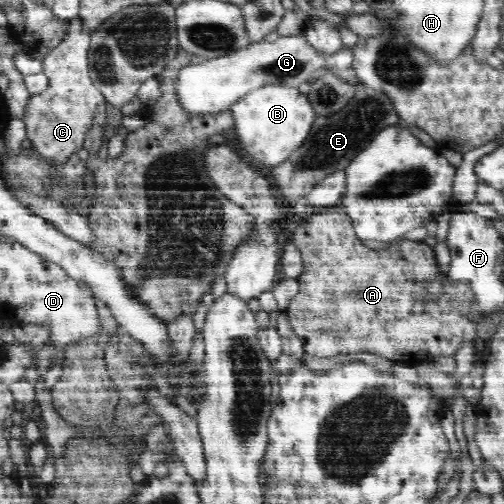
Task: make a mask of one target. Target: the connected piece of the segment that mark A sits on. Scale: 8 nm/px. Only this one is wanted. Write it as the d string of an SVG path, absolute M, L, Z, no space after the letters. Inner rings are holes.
M341 206L328 212L316 211L300 220L294 230L293 242L300 251L303 269L297 278L300 291L292 298L285 313L296 336L303 340L306 355L330 358L338 354L371 352L382 358L400 360L408 366L418 366L434 356L454 356L462 344L474 341L477 326L459 316L458 312L453 312L447 302L448 298L472 300L470 285L461 282L460 289L450 289L447 277L440 277L434 249L424 241L400 239L393 243L393 248L372 250L356 236L352 221ZM434 280L441 280L442 286L447 288L444 297L443 290L440 290L440 296L432 300L428 288ZM419 299L426 306L421 314L416 315L412 308Z

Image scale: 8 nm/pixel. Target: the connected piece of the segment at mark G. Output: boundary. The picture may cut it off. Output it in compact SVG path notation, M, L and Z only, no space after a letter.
M302 36L277 37L274 41L261 41L241 50L222 55L222 58L190 64L180 68L176 92L183 110L189 116L206 116L224 112L251 92L268 85L285 85L298 89L310 76L324 68L329 56L320 57Z

